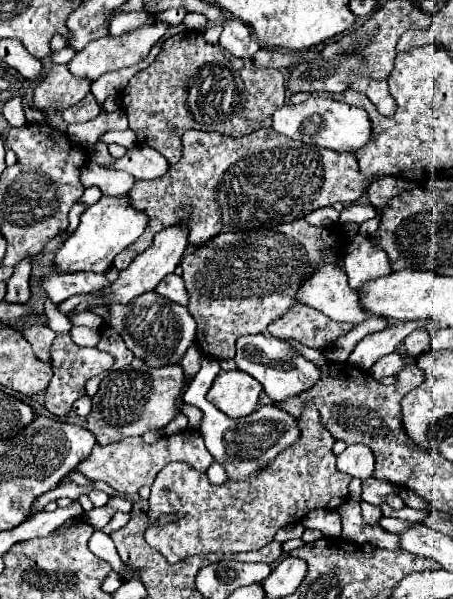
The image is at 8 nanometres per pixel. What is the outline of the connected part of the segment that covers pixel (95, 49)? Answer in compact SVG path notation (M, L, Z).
M153 23L153 25L141 27L141 29L133 31L133 33L127 33L123 37L109 37L107 35L107 37L103 37L99 41L91 41L91 45L81 49L67 67L79 79L97 81L105 73L113 73L113 71L119 71L119 69L125 69L125 67L131 67L131 65L143 61L149 55L151 47L165 35L165 31L167 31L165 23Z

